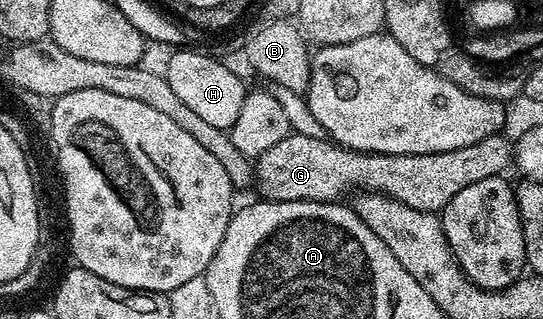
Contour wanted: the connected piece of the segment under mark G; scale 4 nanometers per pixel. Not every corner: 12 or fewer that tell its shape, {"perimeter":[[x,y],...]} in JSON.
{"perimeter":[[289,134],[255,157],[265,201],[381,192],[443,213],[514,160],[504,134],[388,156]]}

